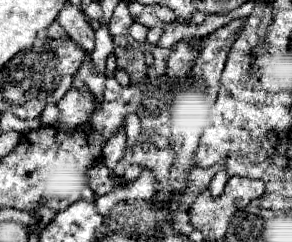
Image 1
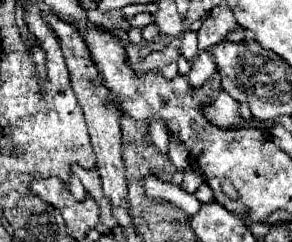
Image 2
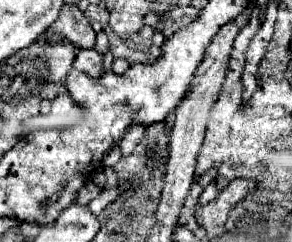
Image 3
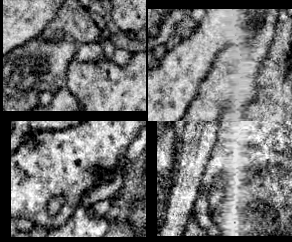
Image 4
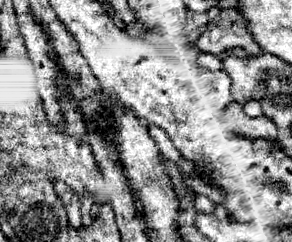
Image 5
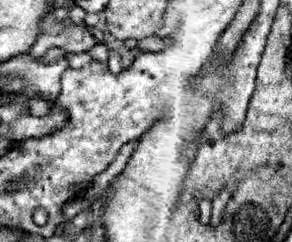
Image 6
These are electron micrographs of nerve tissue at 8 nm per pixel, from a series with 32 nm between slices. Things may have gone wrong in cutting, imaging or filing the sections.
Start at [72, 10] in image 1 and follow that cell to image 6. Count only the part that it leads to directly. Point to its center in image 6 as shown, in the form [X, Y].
[55, 31]

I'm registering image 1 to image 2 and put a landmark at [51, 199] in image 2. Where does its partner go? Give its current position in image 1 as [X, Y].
[240, 199]

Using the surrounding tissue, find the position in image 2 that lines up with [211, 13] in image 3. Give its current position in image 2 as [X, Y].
[80, 13]

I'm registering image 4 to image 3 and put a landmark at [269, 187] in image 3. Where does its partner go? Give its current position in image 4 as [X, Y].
[279, 176]

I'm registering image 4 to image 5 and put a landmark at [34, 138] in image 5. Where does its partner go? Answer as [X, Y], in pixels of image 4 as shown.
[265, 134]

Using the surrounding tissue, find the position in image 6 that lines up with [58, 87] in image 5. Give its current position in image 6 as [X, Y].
[232, 87]

